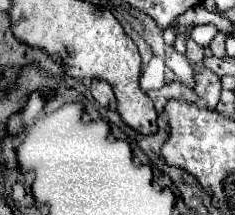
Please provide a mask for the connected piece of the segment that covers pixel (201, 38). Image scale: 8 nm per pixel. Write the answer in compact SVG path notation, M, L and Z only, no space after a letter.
M199 25L199 27L193 27L191 31L191 39L201 47L209 47L209 41L215 35L217 35L217 29L213 25Z

